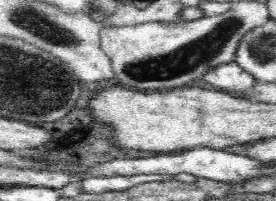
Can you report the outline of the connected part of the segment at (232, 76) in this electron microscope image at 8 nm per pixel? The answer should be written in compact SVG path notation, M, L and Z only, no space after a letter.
M236 60L210 68L201 80L209 82L215 88L223 88L226 92L231 90L248 92L257 81L253 75L243 70Z

